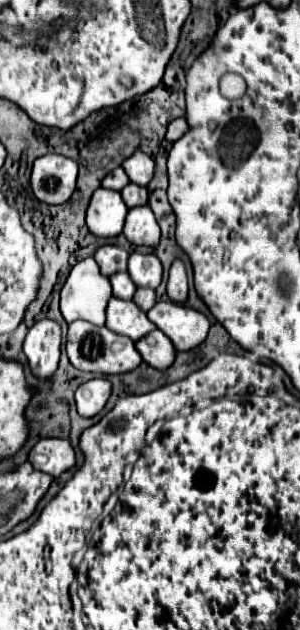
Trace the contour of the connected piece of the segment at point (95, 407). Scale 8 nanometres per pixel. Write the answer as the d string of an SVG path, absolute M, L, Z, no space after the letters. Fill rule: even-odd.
M94 378L94 380L80 384L76 390L78 414L86 416L86 418L98 414L104 408L104 404L108 402L110 390L112 390L112 386L106 378Z

